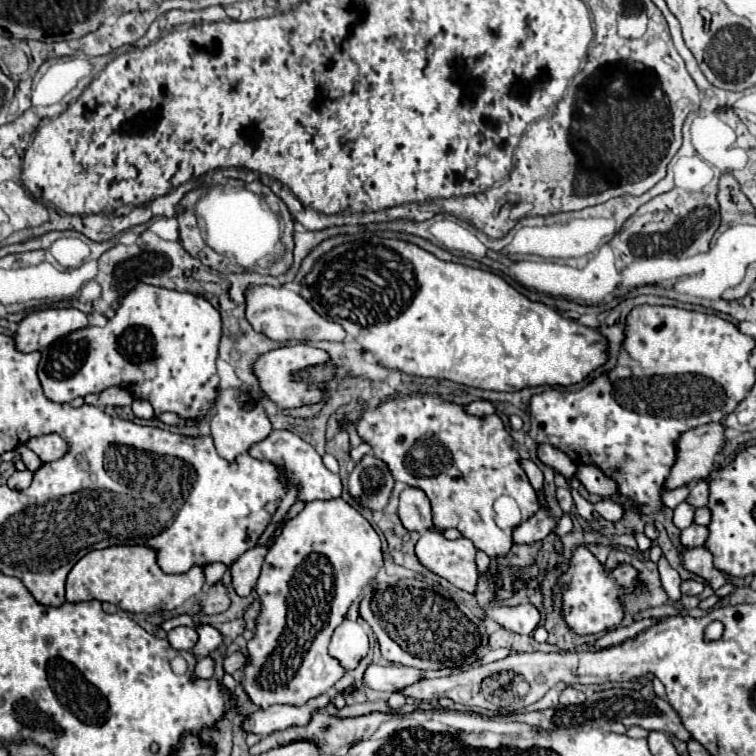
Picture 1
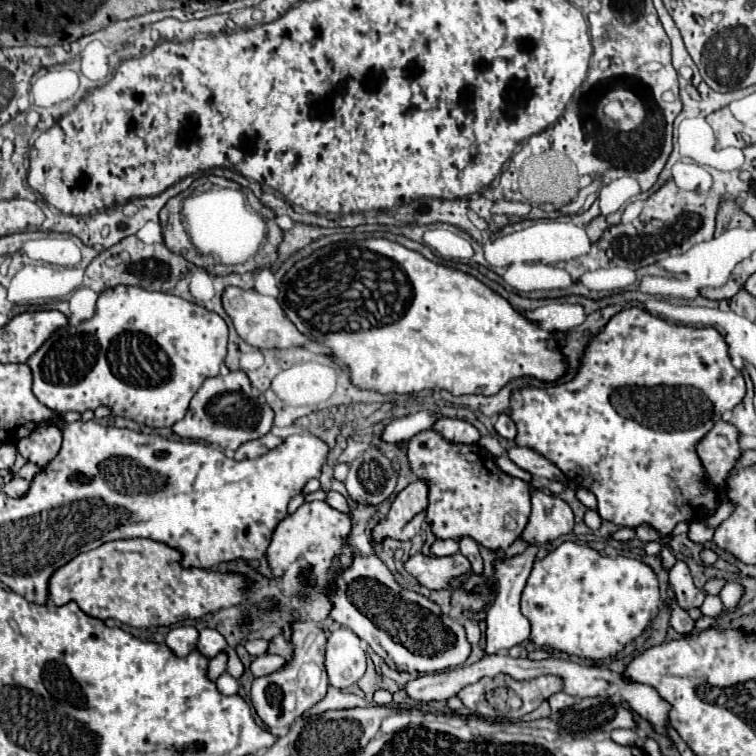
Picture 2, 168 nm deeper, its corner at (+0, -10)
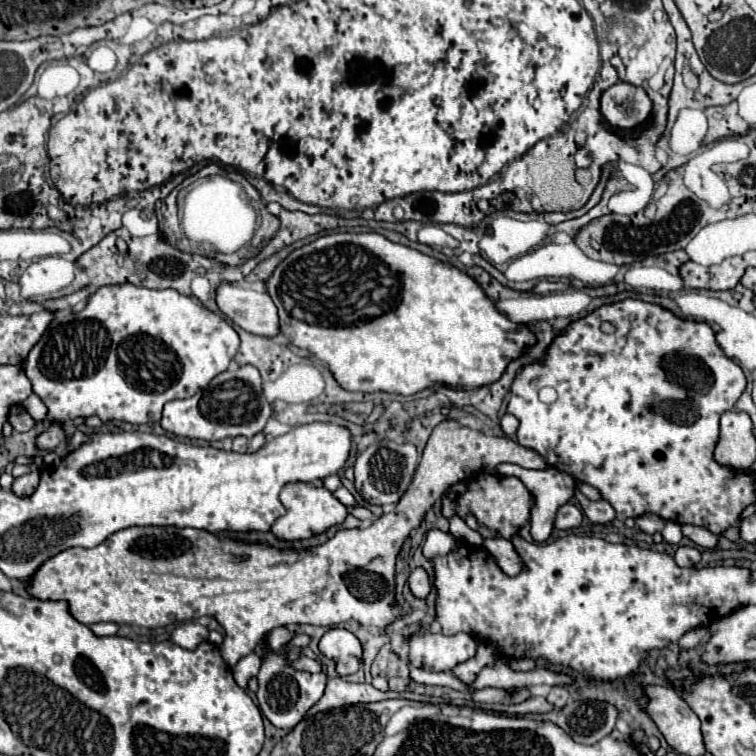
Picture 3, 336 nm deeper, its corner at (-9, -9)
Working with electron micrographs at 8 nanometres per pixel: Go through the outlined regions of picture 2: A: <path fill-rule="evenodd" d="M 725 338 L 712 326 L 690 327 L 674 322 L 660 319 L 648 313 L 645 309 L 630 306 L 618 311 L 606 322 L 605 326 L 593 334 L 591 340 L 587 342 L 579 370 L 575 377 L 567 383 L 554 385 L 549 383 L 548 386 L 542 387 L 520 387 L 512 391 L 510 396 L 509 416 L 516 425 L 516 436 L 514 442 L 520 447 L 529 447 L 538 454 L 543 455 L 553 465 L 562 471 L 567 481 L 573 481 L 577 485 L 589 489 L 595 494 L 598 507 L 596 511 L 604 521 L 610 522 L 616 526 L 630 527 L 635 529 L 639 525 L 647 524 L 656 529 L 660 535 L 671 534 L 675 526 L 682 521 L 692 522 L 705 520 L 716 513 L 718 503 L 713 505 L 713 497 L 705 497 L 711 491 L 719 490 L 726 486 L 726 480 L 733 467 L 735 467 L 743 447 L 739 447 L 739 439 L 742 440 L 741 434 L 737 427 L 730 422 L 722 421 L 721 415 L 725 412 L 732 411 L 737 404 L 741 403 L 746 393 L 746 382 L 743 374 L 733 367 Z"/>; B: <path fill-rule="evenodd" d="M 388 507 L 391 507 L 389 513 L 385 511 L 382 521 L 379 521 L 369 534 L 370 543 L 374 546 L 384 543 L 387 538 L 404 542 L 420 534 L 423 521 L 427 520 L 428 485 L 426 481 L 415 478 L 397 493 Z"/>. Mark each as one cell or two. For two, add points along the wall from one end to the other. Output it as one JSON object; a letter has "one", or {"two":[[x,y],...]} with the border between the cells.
{"A":{"two":[[720,420],[714,423],[695,448],[704,467],[706,479],[715,489]]},"B":"one"}

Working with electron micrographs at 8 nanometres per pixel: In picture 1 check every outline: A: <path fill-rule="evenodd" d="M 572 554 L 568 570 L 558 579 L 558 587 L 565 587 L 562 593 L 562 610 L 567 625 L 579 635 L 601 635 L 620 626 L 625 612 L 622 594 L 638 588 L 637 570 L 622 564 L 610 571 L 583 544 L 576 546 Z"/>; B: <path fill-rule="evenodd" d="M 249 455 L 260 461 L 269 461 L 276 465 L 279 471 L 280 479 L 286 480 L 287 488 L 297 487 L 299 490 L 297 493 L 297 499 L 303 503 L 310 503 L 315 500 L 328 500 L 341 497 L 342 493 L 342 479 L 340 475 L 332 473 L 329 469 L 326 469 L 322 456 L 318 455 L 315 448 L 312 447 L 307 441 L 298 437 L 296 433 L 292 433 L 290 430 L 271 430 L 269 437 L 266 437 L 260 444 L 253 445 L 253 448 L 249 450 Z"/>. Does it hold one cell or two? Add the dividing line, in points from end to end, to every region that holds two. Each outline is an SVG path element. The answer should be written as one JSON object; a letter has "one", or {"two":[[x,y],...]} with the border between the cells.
{"A":"one","B":"one"}

